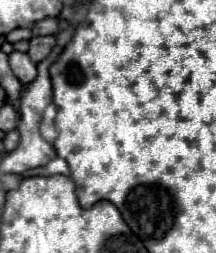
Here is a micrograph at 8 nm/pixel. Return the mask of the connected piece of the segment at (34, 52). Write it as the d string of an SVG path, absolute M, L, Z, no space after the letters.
M47 35L47 37L33 37L31 41L29 41L29 57L33 59L33 63L39 63L39 61L43 61L47 55L49 55L49 51L53 49L53 45L55 45L55 35Z

